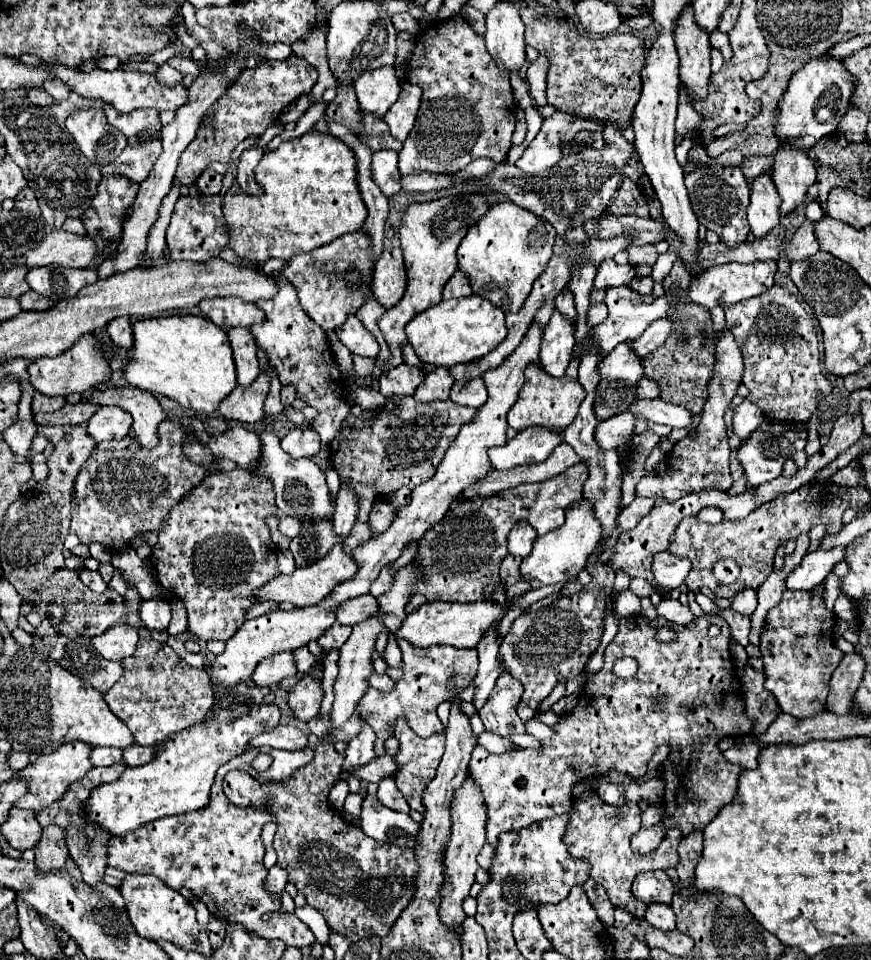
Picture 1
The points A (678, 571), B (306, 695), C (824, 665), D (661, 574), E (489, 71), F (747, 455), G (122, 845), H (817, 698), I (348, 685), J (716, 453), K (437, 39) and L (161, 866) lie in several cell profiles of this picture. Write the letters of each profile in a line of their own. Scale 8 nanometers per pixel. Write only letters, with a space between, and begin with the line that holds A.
A D
B
C H
E K
F
G L
I
J

